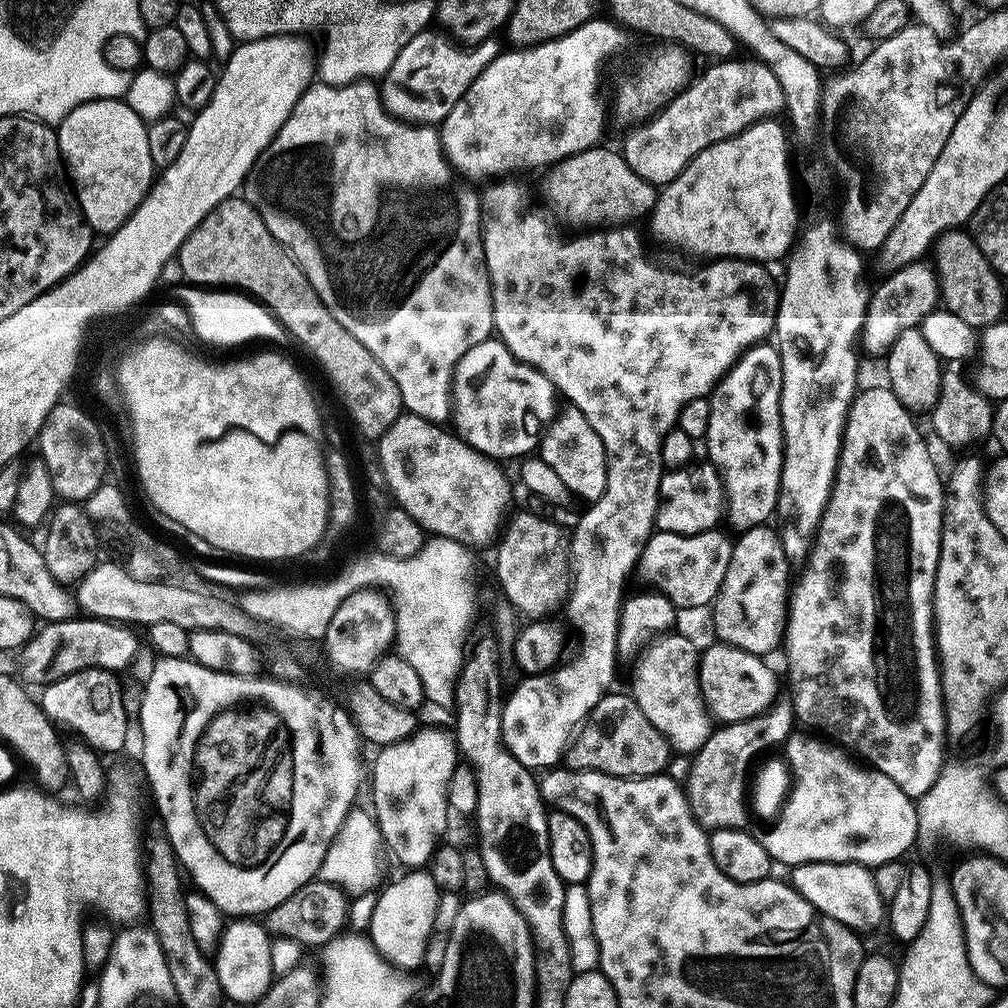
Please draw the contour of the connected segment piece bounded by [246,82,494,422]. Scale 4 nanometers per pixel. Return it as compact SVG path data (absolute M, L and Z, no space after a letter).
M353 82L350 84L313 83L300 95L290 118L278 130L278 134L268 144L260 159L248 173L246 199L260 209L260 217L266 222L272 237L287 248L310 282L312 289L332 313L345 322L357 320L364 328L351 329L354 338L382 362L382 370L394 378L394 386L400 391L401 405L411 415L421 416L423 420L440 422L450 412L450 391L452 373L456 363L466 354L466 350L477 348L483 340L493 335L492 286L489 284L488 269L482 266L482 211L480 200L463 183L452 181L453 171L442 157L440 138L432 126L413 126L400 120L393 120L384 111L378 88L372 82Z

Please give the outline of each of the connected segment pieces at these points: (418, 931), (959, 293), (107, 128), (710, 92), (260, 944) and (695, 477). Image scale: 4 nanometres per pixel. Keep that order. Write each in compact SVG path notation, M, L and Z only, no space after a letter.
M408 870L401 880L388 884L384 893L376 900L376 916L368 920L367 931L376 932L380 924L388 932L396 936L375 936L371 937L372 944L381 952L381 955L399 969L412 968L418 965L428 946L427 936L433 935L434 910L438 910L440 901L440 887L436 885L436 877L428 870Z
M950 228L940 233L934 243L936 264L934 271L939 279L939 299L948 311L958 314L973 330L982 330L997 323L1004 312L1004 288L1001 277L978 250L971 235L960 228Z
M123 99L90 100L80 104L60 125L60 155L64 157L66 171L74 185L76 199L84 213L84 223L93 233L111 234L131 216L139 204L144 203L154 183L154 169L150 158L150 145L146 143L148 124Z
M728 58L725 64L716 65L706 76L700 77L694 84L689 83L687 87L676 93L674 99L669 100L667 105L660 109L655 116L651 117L643 126L635 127L634 131L624 142L624 148L622 147L622 155L624 161L630 166L630 170L634 170L638 173L647 184L653 186L663 186L669 184L674 178L678 178L678 174L683 170L693 158L698 155L702 150L706 150L712 144L717 144L720 140L728 140L731 136L737 136L740 132L743 132L745 128L749 128L751 124L756 123L758 120L765 118L772 118L777 115L776 111L780 107L785 107L786 99L785 92L782 90L782 86L778 82L778 78L774 76L774 70L769 68L767 64L761 62L756 58L748 58L752 60L732 60L736 58Z
M236 918L225 927L224 933L220 935L220 947L216 950L214 963L218 982L222 982L222 990L229 1001L236 1004L255 1005L257 1000L263 998L266 990L272 985L274 973L272 973L272 943L273 937L263 923L257 922L252 918Z
M710 462L695 466L665 471L660 477L660 502L656 509L656 528L661 532L673 532L693 536L699 532L710 532L721 523L726 512L724 484Z

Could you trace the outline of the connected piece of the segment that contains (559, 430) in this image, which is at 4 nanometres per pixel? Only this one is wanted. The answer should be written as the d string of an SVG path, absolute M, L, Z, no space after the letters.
M568 406L565 409L565 412L563 409L543 429L538 445L539 459L544 460L546 466L550 466L550 470L554 470L554 474L558 474L558 478L562 478L562 482L568 488L569 493L572 493L574 496L581 496L585 502L599 500L606 490L606 478L608 477L608 455L604 452L602 438L598 438L594 426L590 426L590 422L586 422L582 410L578 410L575 406Z

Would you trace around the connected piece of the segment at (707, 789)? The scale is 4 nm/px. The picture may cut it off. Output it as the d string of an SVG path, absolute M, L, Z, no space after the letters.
M777 702L768 711L752 716L749 720L737 720L720 726L724 728L717 727L708 741L691 757L686 779L688 808L692 811L692 817L705 830L745 827L750 816L746 807L746 784L744 788L748 763L763 748L783 745L793 731L792 724L794 725L793 705Z

